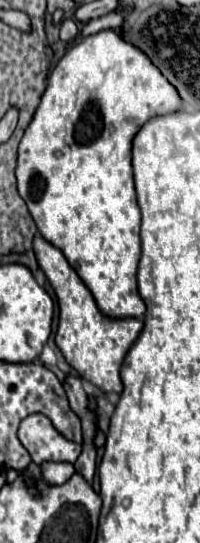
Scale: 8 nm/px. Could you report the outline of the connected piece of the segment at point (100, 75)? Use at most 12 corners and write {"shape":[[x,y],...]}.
{"shape":[[121,30],[57,62],[17,190],[111,318],[143,318],[131,144],[183,100]]}

